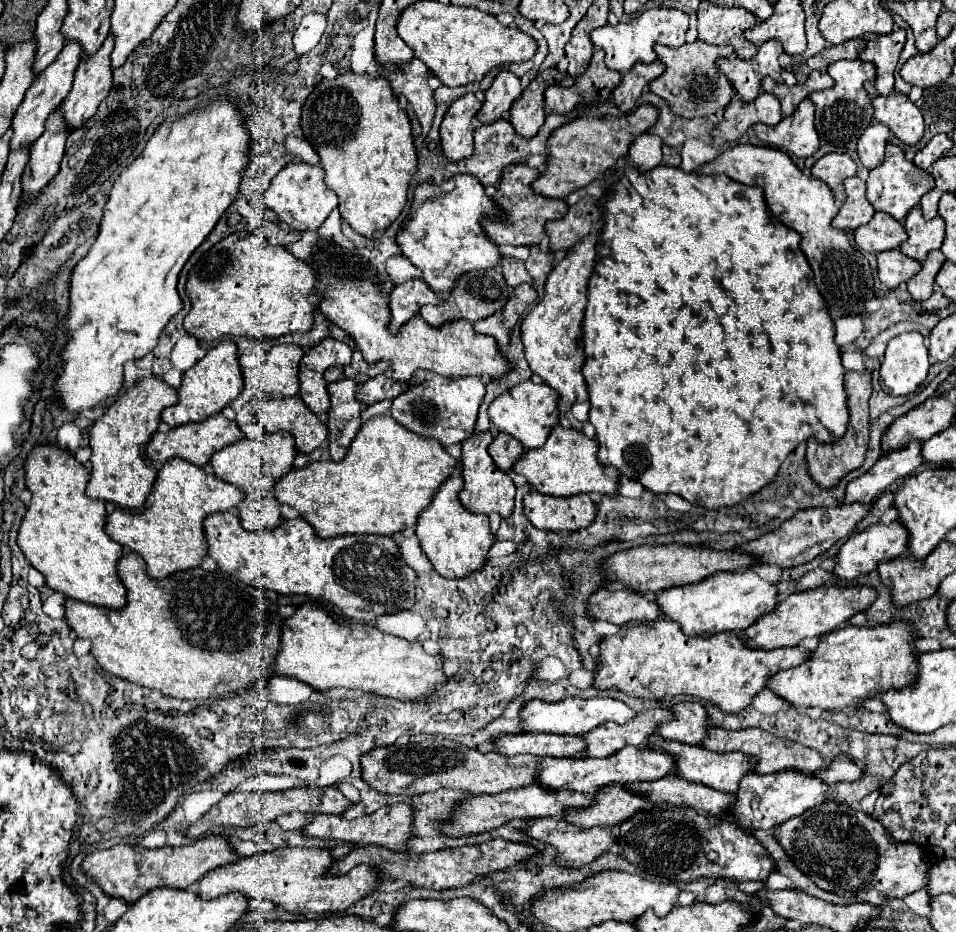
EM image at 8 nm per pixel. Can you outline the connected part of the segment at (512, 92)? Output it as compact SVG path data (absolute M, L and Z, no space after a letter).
M501 70L495 76L493 84L485 90L485 102L483 102L483 108L479 110L477 118L483 124L499 120L511 108L511 104L521 96L521 92L523 92L521 80L513 72Z

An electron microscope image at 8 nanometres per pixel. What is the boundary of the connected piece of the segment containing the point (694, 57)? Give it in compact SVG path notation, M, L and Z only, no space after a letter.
M695 40L691 44L683 44L679 48L669 48L669 46L655 46L655 52L659 60L667 66L665 72L651 82L651 92L663 98L671 112L683 118L697 118L697 116L707 116L715 114L727 108L727 104L735 96L735 88L727 80L727 76L719 70L717 58L723 54L731 54L733 50L729 46L713 46L703 40Z

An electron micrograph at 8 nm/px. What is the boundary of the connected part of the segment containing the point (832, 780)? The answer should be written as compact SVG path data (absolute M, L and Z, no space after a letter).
M841 754L841 756L837 756L827 768L817 770L815 776L817 776L819 780L823 780L827 786L837 786L837 784L841 784L841 782L855 782L855 780L863 778L865 772L863 772L863 768L861 768L855 760L851 760L847 754Z

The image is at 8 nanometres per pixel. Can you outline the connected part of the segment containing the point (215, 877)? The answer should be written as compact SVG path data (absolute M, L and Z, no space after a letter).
M277 848L273 852L253 854L247 858L239 858L229 866L207 872L199 880L197 896L203 900L211 900L221 894L239 892L247 898L271 900L275 906L293 914L321 914L343 912L381 884L375 868L371 866L357 866L345 876L323 876L331 862L333 858L327 854L327 850L321 848Z

